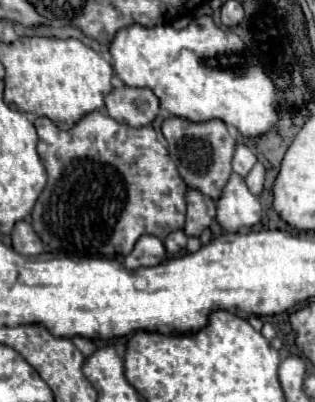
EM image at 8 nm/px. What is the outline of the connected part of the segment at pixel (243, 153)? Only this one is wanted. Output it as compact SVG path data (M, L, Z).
M237 145L235 155L233 155L233 171L239 173L241 177L245 177L251 171L251 167L255 165L255 161L257 161L257 157L247 145Z

